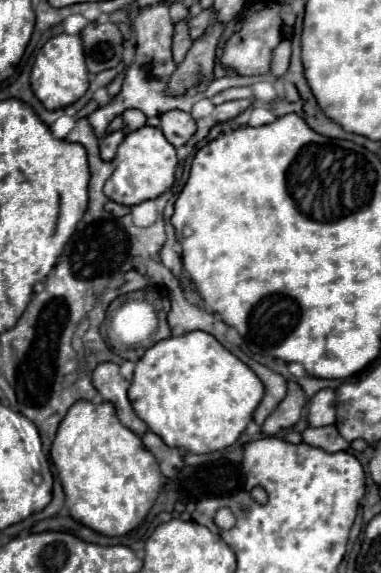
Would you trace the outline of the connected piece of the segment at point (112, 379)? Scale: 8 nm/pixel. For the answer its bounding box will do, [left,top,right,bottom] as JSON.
[92,362,148,436]

